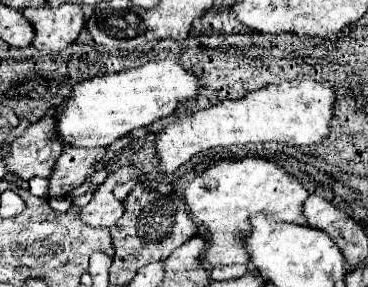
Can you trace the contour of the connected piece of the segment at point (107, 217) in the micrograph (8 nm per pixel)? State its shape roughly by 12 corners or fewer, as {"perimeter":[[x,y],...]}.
{"perimeter":[[121,167],[79,209],[89,227],[111,227],[123,213],[113,189],[137,177],[139,167]]}

